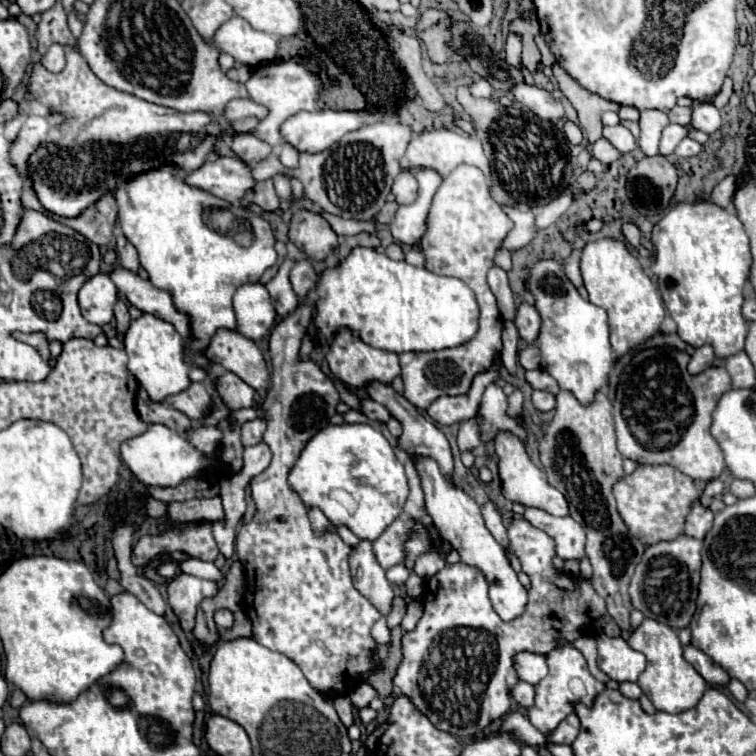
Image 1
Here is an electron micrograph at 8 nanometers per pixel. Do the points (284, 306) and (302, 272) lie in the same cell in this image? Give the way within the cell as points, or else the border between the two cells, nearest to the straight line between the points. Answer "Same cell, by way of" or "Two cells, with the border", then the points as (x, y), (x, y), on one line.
Two cells, with the border (295, 262), (294, 267), (290, 272), (289, 279), (290, 284), (294, 289), (294, 292), (299, 296), (300, 300)

